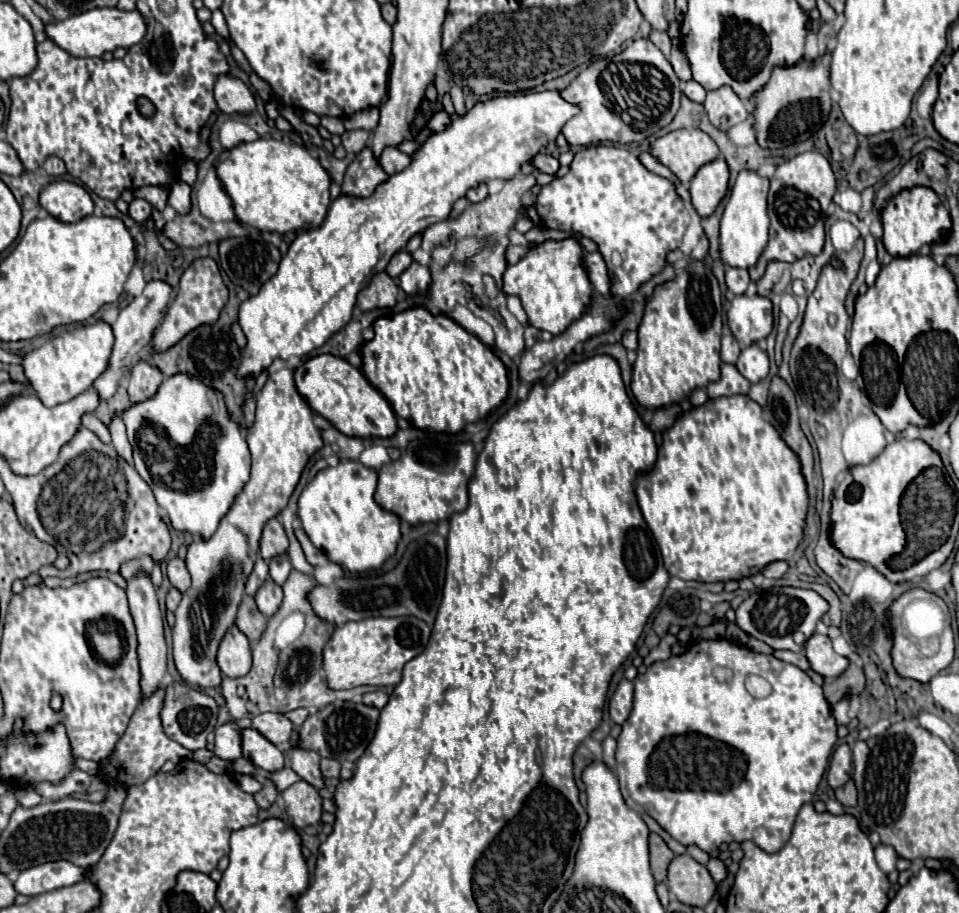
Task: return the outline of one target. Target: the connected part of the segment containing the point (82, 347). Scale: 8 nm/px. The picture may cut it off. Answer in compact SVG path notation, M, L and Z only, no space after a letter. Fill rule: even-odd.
M106 322L84 324L72 330L66 330L54 336L44 346L16 356L16 362L24 368L26 380L34 388L36 396L42 400L44 406L56 406L60 402L68 402L74 396L92 388L92 382L106 370L108 358L112 354L114 334Z

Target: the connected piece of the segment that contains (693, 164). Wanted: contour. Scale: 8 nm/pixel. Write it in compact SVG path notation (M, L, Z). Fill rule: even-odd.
M698 128L674 130L658 138L650 152L682 182L690 182L704 164L720 156L716 142Z

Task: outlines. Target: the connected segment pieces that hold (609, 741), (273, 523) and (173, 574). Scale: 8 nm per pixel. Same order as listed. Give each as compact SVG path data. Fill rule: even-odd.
M612 736L604 738L602 740L602 746L604 746L604 762L614 768L614 752L616 752L616 740Z
M278 518L268 520L268 524L262 530L262 538L260 538L260 556L264 560L270 560L278 554L284 554L286 548L288 548L288 536L282 524L278 522Z
M174 558L168 560L168 578L172 582L174 588L178 588L180 592L186 592L190 588L190 576L188 576L188 568L184 564L184 560Z

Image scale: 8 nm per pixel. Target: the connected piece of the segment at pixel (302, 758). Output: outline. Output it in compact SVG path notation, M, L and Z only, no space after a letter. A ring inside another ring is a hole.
M298 732L292 734L292 748L286 752L288 758L290 758L290 764L292 764L292 770L296 774L300 774L306 782L310 782L312 786L316 786L318 790L324 788L324 776L320 772L320 756L316 752L310 752L310 750L302 750L296 746L296 740L298 740Z

